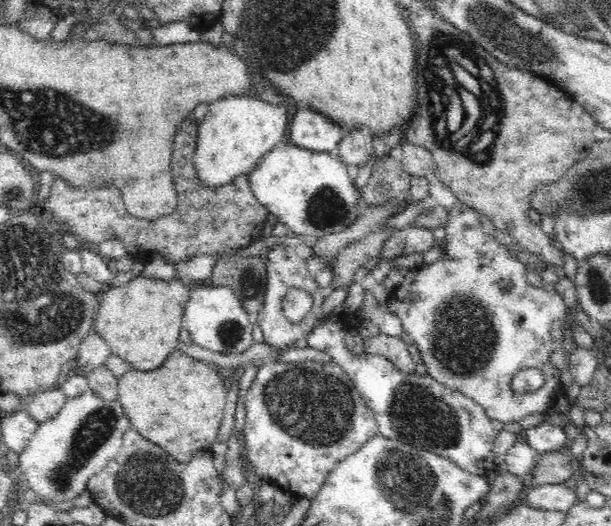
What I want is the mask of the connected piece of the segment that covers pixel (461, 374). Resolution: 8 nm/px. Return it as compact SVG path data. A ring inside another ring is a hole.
M458 201L449 211L449 222L445 229L447 246L438 262L434 260L434 264L424 264L420 270L405 276L404 281L391 292L387 304L390 312L399 317L403 330L414 339L422 362L427 368L427 375L475 400L491 419L508 424L520 422L528 414L546 414L556 396L560 392L565 393L560 384L562 372L550 362L550 354L560 350L568 358L578 347L571 335L573 328L578 326L576 319L574 323L564 326L562 340L552 338L552 324L558 320L564 321L570 316L566 303L554 288L538 288L528 283L526 265L515 258L514 251L518 248L507 246L498 240L497 228L488 216L479 214ZM502 279L512 280L514 288L508 292L502 290L498 286ZM410 294L417 296L412 304L406 301ZM526 368L538 369L544 375L544 384L531 394L517 394L510 387L510 382L517 372Z

